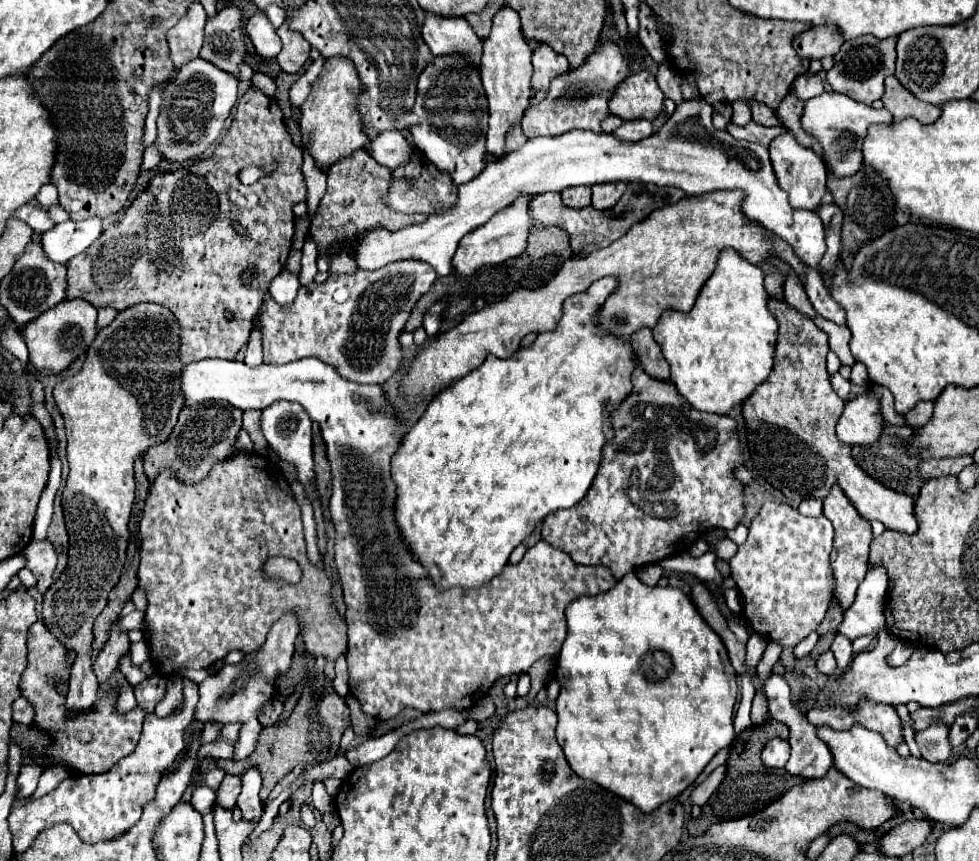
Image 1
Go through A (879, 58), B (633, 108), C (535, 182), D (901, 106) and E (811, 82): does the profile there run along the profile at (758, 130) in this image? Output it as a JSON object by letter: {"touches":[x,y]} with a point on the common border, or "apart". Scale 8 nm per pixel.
{"A":"apart","B":"apart","C":{"touches":[746,139]},"D":"apart","E":"apart"}

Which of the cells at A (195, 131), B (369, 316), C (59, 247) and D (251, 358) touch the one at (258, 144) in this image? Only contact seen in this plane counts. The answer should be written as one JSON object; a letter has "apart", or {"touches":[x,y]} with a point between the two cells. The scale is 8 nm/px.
{"A":{"touches":[219,139]},"B":{"touches":[261,305]},"C":{"touches":[86,249]},"D":{"touches":[250,333]}}

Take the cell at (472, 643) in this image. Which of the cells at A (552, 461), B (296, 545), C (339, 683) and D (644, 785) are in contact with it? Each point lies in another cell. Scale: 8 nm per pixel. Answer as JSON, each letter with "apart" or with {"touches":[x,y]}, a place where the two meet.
{"A":{"touches":[407,546]},"B":{"touches":[346,635]},"C":{"touches":[347,673]},"D":{"touches":[569,604]}}

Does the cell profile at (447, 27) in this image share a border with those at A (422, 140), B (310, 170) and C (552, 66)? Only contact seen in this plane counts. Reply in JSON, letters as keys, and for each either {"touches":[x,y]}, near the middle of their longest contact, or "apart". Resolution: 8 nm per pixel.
{"A":{"touches":[459,52]},"B":"apart","C":"apart"}

